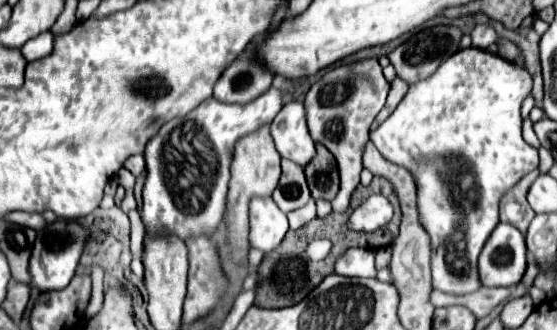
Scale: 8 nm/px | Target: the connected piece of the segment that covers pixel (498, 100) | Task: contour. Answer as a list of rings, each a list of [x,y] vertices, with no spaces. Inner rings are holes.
[[[461,49],[429,77],[409,87],[397,109],[371,133],[371,141],[381,155],[411,171],[417,185],[419,221],[431,237],[431,271],[433,289],[465,295],[481,287],[477,273],[477,257],[485,239],[499,223],[499,199],[523,175],[539,167],[537,149],[521,137],[521,103],[531,95],[531,75],[513,61],[491,55],[483,49]]]

